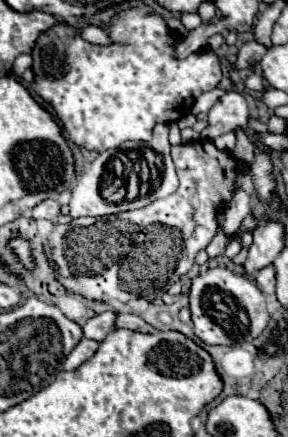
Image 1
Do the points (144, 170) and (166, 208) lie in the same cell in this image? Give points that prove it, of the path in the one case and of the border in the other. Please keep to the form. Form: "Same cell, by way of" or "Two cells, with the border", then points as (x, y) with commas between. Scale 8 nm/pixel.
Two cells, with the border (79, 217), (103, 217), (142, 209), (142, 207), (147, 207), (158, 199), (174, 194), (174, 191), (178, 189), (179, 179), (171, 156), (172, 145)

